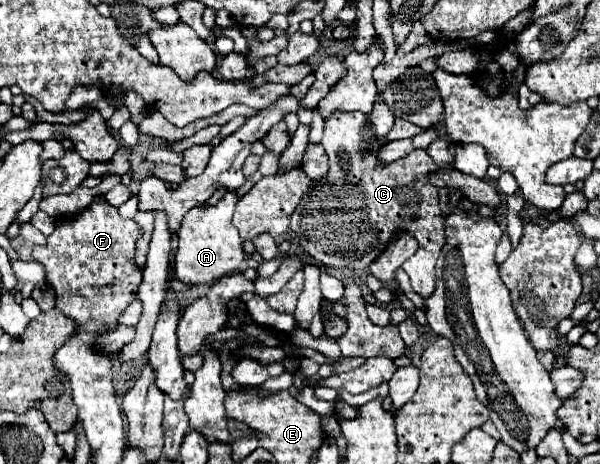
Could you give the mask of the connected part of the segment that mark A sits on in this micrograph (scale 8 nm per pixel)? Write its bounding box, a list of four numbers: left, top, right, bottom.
[175,183,253,285]

